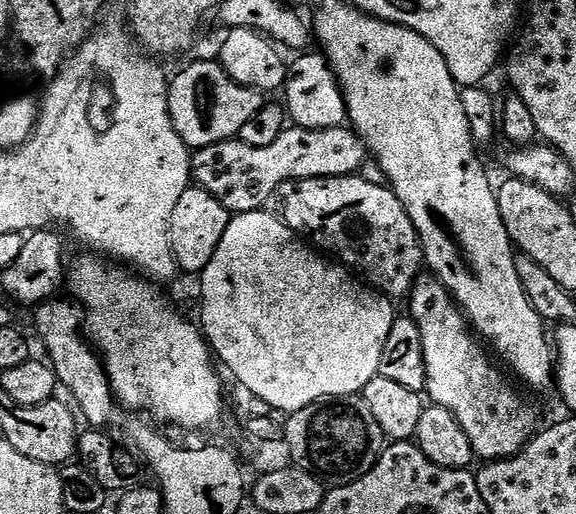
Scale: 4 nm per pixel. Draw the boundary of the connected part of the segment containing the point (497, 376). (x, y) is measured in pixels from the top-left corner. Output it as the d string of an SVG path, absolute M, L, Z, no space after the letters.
M419 276L408 294L409 301L408 315L420 327L424 343L425 396L456 415L456 423L464 427L464 435L472 443L475 458L489 463L515 457L539 432L537 411L518 394L519 386L490 362L466 314L437 277Z

